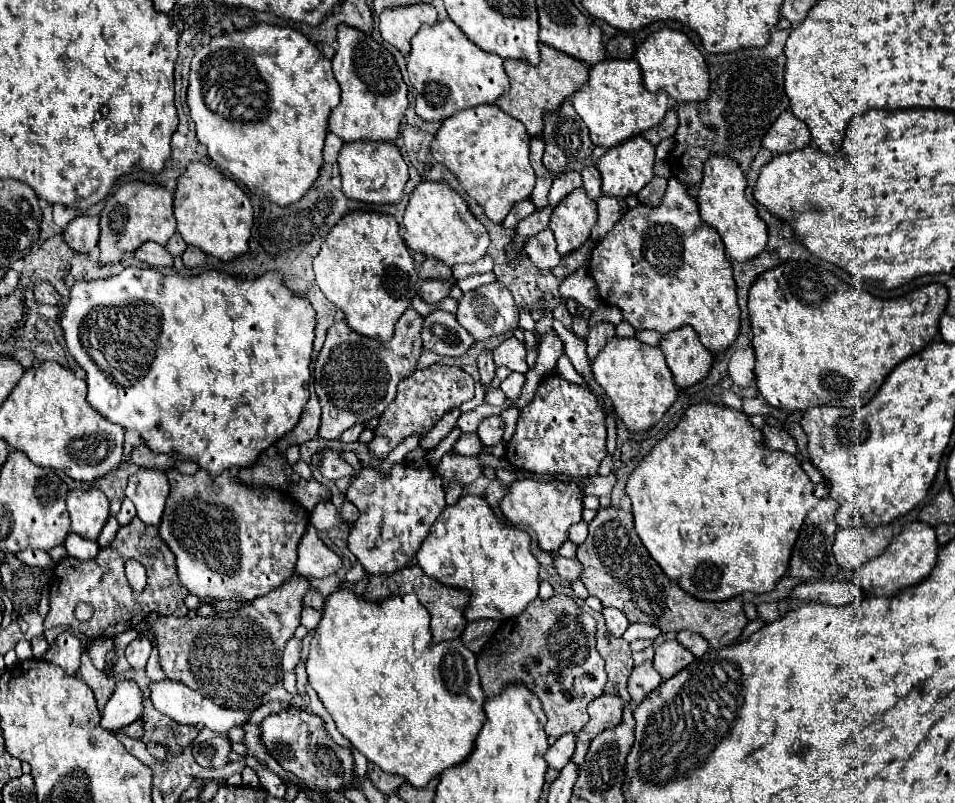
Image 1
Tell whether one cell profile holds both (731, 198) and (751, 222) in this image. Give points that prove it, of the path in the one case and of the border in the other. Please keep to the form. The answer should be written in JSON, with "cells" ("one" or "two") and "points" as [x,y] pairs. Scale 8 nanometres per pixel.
{"cells":"one","points":[[746,207]]}

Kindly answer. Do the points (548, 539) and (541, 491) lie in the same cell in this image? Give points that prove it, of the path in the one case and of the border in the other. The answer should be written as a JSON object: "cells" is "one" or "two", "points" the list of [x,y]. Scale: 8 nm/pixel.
{"cells":"one","points":[[549,514]]}

